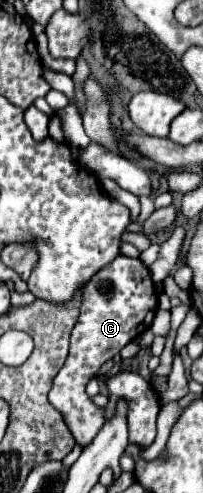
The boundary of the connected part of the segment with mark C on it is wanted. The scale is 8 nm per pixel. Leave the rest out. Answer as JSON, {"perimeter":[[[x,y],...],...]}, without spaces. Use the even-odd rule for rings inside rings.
{"perimeter":[[[119,255],[117,259],[113,259],[113,263],[105,265],[85,287],[83,287],[83,305],[81,305],[81,313],[79,313],[79,319],[73,327],[73,333],[71,333],[71,347],[69,347],[69,357],[63,365],[63,369],[59,371],[59,375],[55,377],[53,381],[53,389],[49,391],[49,401],[51,405],[63,415],[67,427],[71,429],[75,441],[79,445],[87,445],[95,435],[97,431],[101,429],[103,421],[105,421],[105,411],[101,407],[97,407],[91,397],[85,393],[85,387],[91,379],[97,377],[99,369],[103,363],[107,363],[109,359],[113,359],[115,355],[119,355],[119,351],[131,343],[133,339],[137,339],[143,331],[149,329],[153,317],[155,317],[155,309],[157,309],[157,287],[151,279],[151,273],[149,269],[141,263],[141,259],[131,259],[131,257],[125,257],[125,255]]]}

